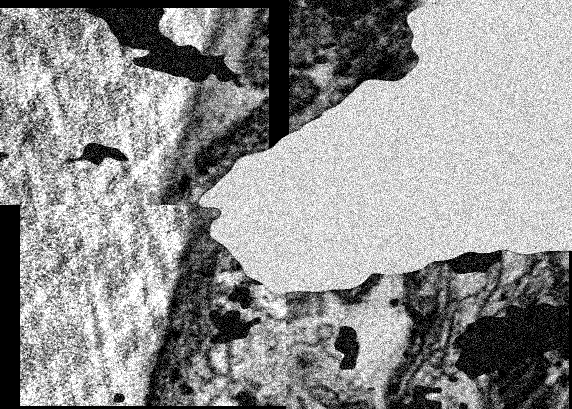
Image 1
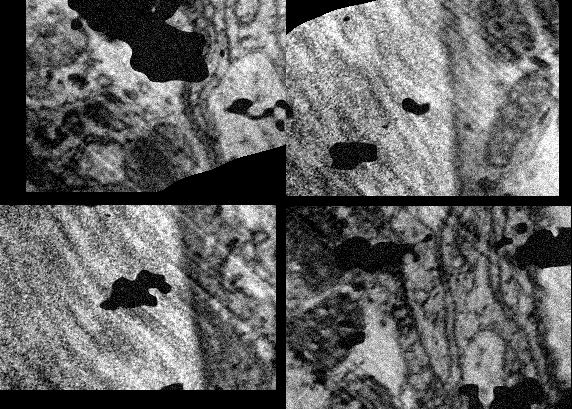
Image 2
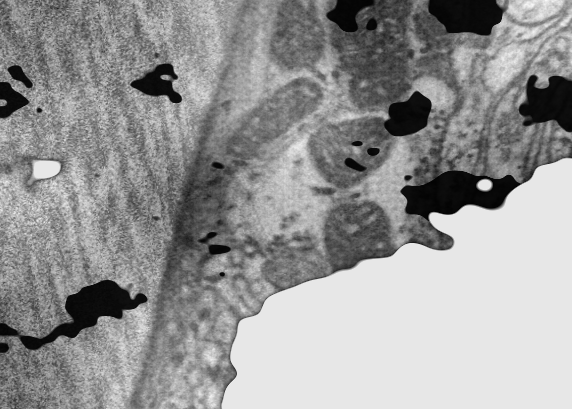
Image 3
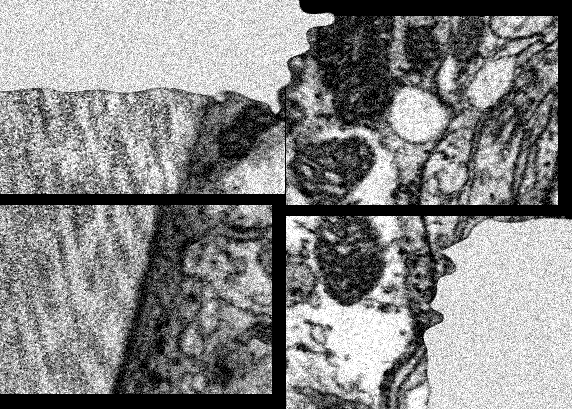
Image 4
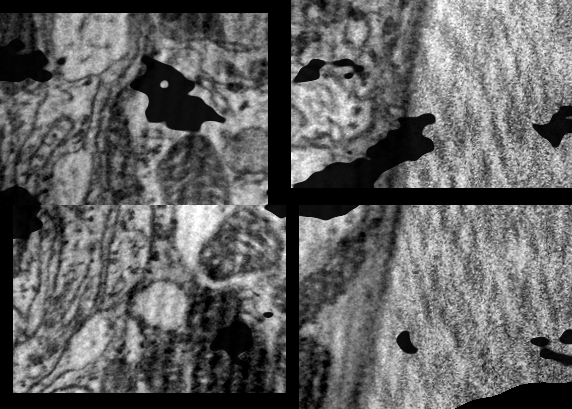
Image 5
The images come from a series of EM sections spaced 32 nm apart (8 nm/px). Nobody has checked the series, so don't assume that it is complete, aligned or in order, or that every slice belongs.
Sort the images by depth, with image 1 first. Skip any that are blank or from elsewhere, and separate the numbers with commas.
1, 4, 5, 3, 2

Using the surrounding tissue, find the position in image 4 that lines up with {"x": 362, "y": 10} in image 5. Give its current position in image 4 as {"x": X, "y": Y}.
{"x": 187, "y": 362}

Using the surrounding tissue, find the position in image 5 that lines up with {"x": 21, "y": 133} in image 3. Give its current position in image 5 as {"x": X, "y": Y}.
{"x": 568, "y": 257}

